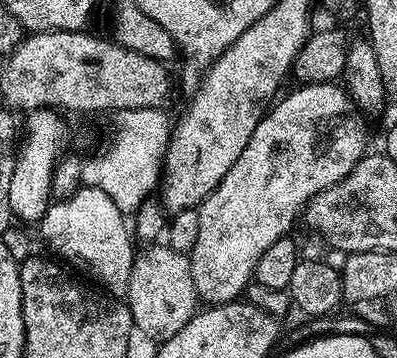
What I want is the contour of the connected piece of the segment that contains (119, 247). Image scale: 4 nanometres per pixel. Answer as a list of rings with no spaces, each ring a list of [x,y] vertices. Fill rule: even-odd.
[[[81,186],[65,200],[49,203],[44,216],[38,221],[38,228],[41,238],[48,243],[49,253],[57,252],[52,254],[65,265],[73,264],[77,273],[93,276],[107,295],[124,298],[127,297],[134,259],[134,236],[129,221],[127,224],[124,220],[127,220],[125,213],[120,212],[118,206],[110,202],[110,197],[102,194],[102,190]]]

